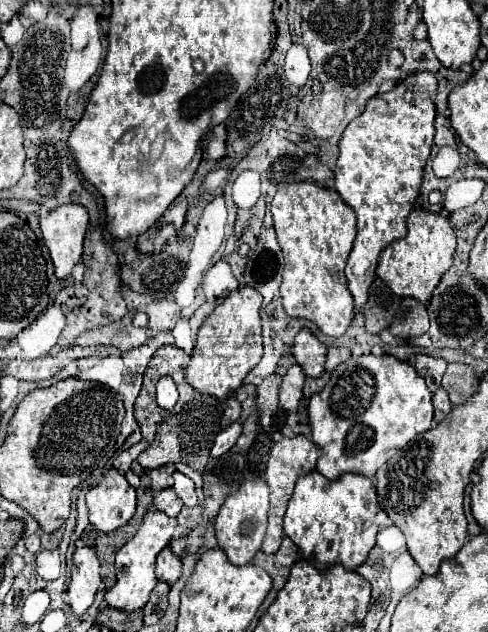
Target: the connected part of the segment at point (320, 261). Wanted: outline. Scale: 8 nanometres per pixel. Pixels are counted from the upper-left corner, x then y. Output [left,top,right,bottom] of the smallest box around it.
[270,182,356,338]

